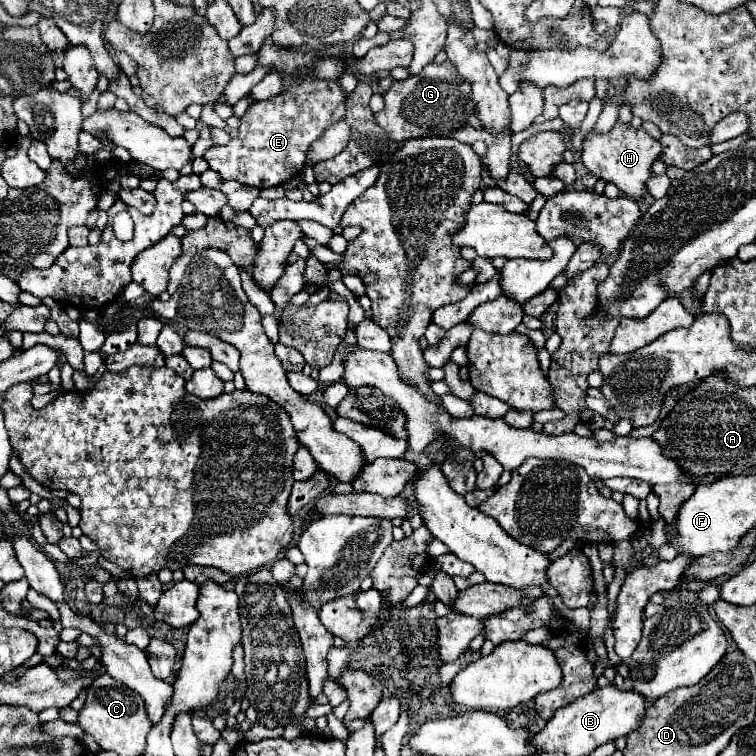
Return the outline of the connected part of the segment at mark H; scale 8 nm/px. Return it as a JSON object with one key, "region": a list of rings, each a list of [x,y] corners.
{"region":[[[616,124],[606,134],[596,134],[596,132],[588,134],[588,138],[584,142],[584,150],[582,150],[582,162],[596,178],[614,184],[624,196],[640,200],[640,198],[650,196],[646,182],[652,176],[650,168],[652,168],[654,160],[660,158],[658,156],[660,152],[662,152],[660,142],[650,138],[642,128],[634,130],[632,126]]]}

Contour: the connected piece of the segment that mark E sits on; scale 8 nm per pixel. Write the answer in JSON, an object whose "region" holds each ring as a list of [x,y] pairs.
{"region":[[[302,78],[298,86],[286,88],[284,94],[252,102],[240,118],[238,138],[232,138],[226,146],[212,146],[204,158],[210,168],[226,180],[236,180],[260,190],[280,186],[302,172],[310,144],[320,138],[332,122],[344,118],[344,100],[346,94],[338,82]]]}

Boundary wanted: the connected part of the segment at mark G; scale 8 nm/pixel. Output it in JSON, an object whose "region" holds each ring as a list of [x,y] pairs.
{"region":[[[446,60],[444,64],[430,64],[416,76],[394,82],[384,94],[384,108],[374,114],[374,122],[388,134],[394,142],[404,142],[410,138],[426,136],[428,130],[438,128],[438,132],[448,134],[450,130],[462,126],[474,114],[474,104],[470,100],[470,86],[456,68]]]}

